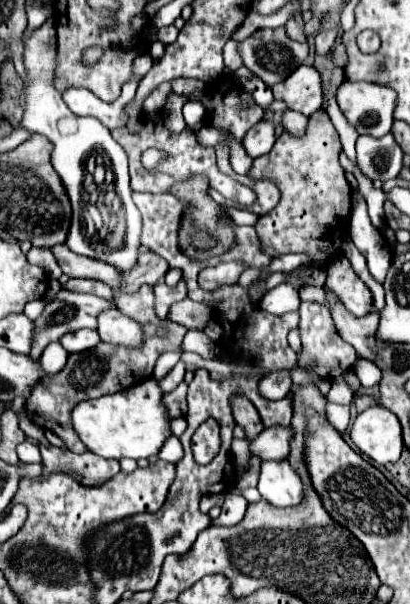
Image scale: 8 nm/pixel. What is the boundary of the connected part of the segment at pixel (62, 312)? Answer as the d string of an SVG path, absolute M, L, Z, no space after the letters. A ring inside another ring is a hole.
M60 289L56 293L54 299L50 299L42 311L42 315L34 321L34 341L32 341L32 349L30 349L30 359L38 361L44 347L52 341L58 341L62 335L66 335L68 331L78 331L78 329L96 329L96 315L104 309L110 309L114 303L112 301L104 301L96 295L86 295L86 293L72 293L72 291L64 291Z

